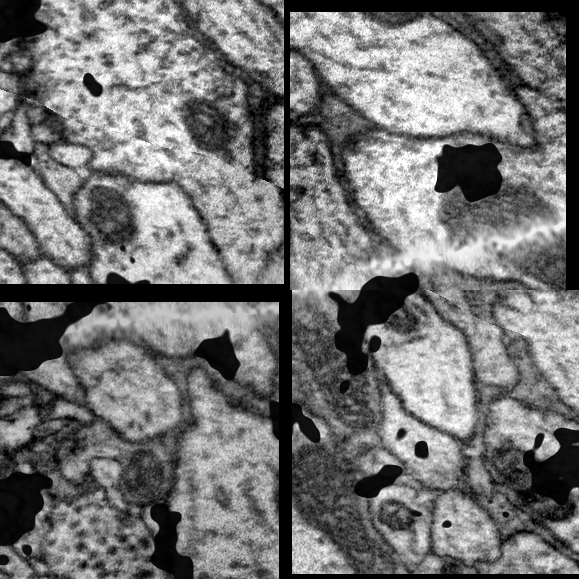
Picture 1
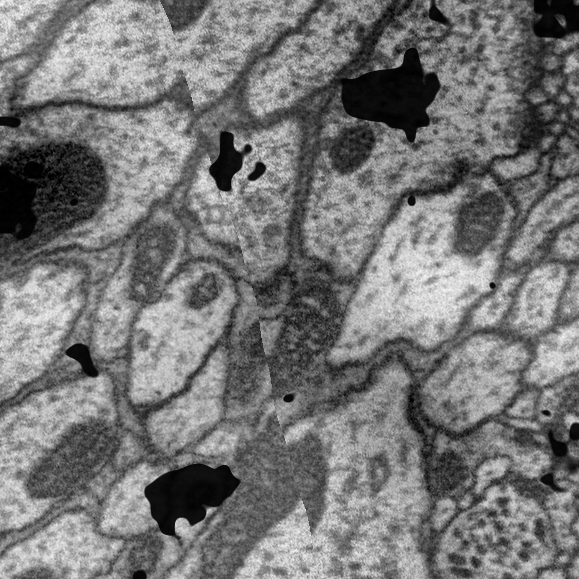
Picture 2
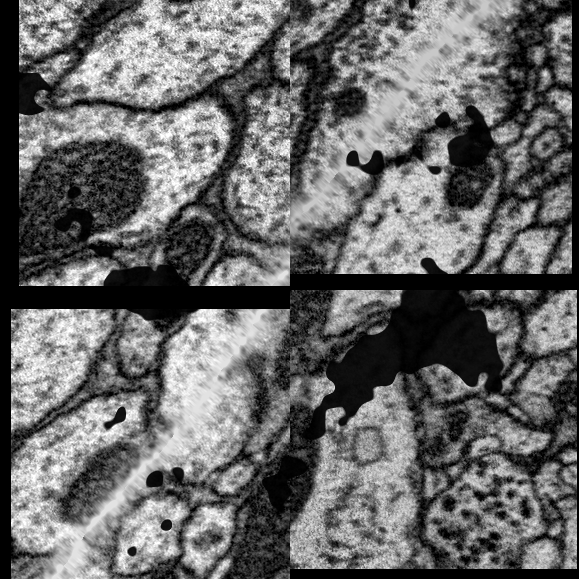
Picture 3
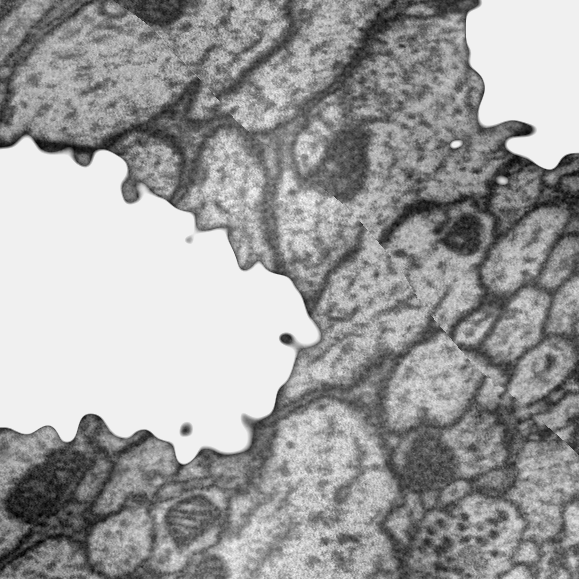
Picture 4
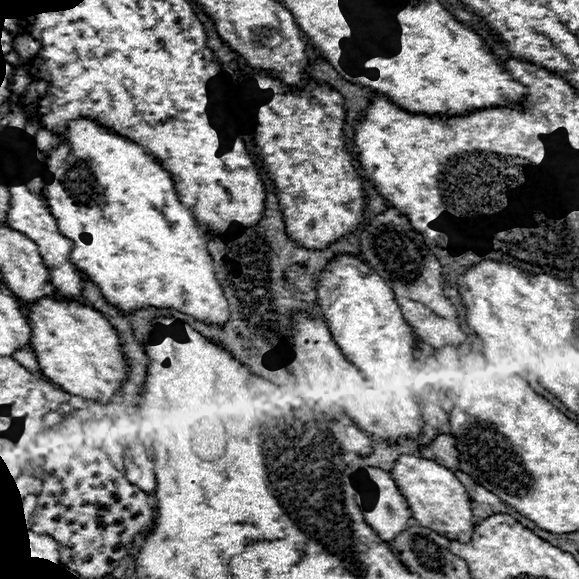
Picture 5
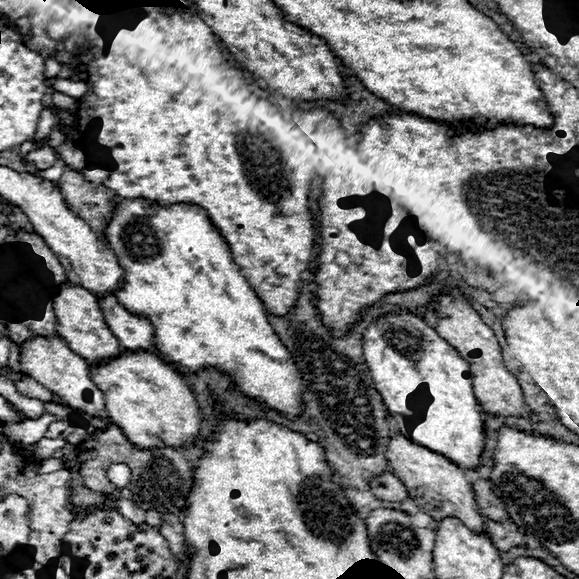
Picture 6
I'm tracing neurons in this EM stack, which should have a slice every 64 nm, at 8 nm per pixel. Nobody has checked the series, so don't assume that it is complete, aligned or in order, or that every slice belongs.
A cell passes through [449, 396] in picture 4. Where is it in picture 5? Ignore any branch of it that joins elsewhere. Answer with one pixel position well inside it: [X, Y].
[77, 347]

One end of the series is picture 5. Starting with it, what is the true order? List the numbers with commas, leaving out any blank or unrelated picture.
5, 3, 2, 1, 6, 4

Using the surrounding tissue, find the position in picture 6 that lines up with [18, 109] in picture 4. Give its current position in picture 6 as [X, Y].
[529, 100]

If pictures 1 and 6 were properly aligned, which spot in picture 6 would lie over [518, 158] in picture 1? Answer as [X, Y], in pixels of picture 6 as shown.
[530, 133]

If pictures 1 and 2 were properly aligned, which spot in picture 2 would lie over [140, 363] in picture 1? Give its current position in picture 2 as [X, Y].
[452, 365]

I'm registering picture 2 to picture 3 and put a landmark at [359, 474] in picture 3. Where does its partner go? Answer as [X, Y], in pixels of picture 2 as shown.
[373, 495]

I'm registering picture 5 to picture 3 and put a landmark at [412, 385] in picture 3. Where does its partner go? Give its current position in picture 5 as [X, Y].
[147, 393]

